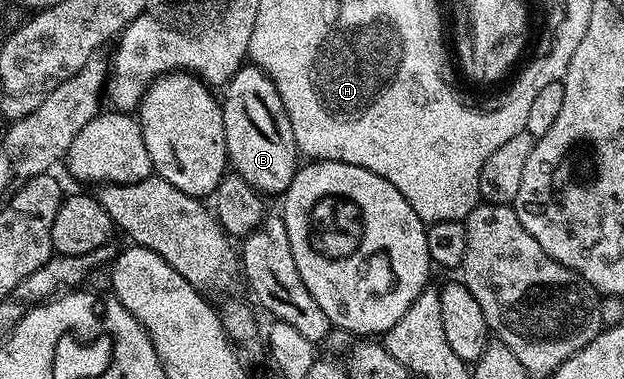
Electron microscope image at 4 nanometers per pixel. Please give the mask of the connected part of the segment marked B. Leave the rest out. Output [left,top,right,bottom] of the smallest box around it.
[219,63,299,195]

